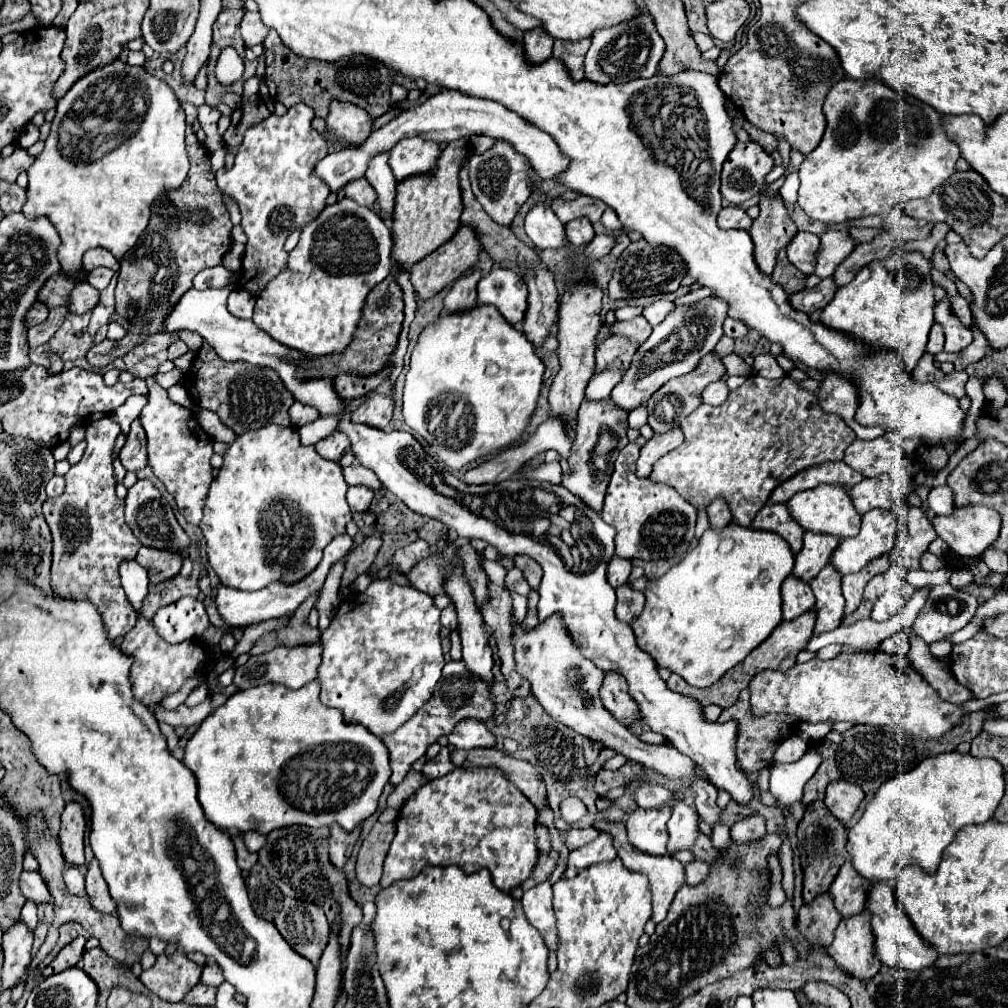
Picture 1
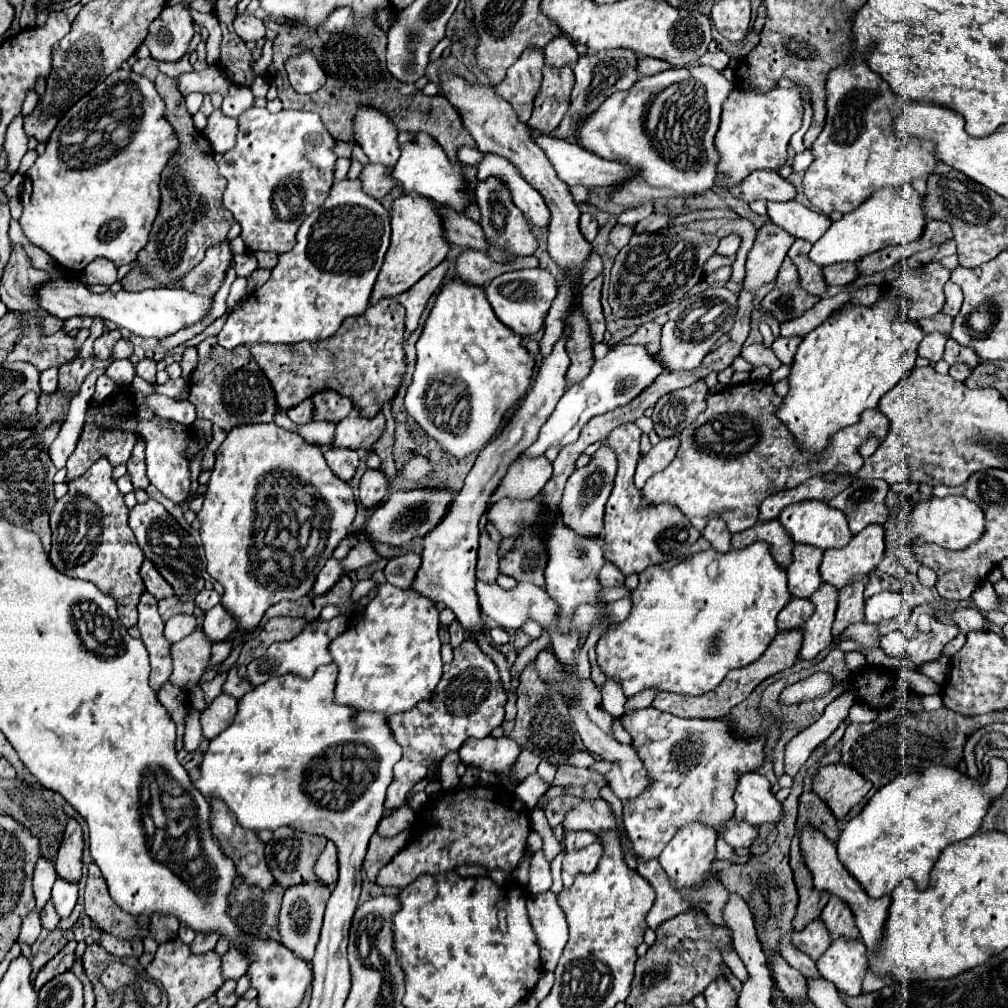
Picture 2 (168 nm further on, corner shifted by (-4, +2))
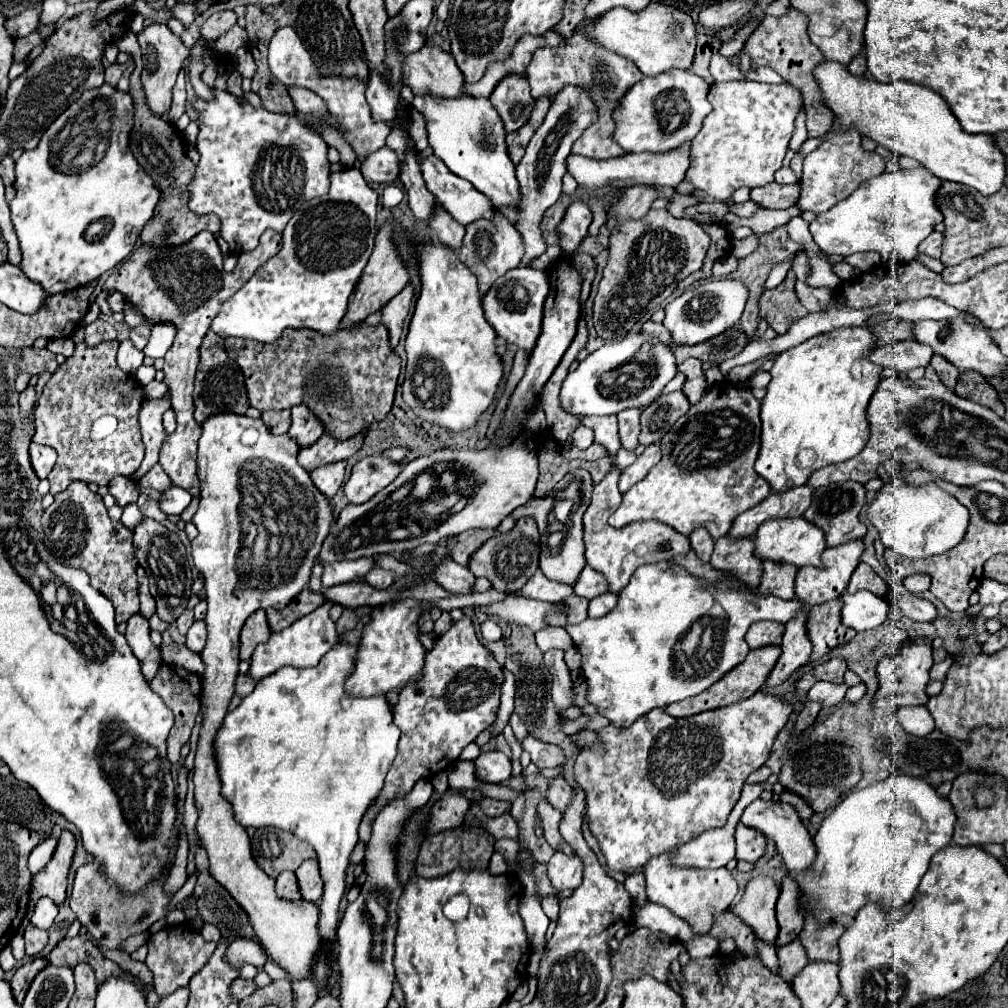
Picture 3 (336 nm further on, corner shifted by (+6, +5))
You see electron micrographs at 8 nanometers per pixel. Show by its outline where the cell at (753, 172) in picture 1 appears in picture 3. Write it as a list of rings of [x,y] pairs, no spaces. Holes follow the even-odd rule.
[[[777,182],[765,184],[761,188],[751,190],[751,200],[759,204],[761,208],[771,208],[771,210],[781,210],[781,208],[791,208],[799,200],[799,184],[789,184],[781,186]]]

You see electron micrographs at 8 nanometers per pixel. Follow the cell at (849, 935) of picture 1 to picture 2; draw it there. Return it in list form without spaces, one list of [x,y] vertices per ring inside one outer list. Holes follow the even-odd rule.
[[[839,937],[817,961],[823,979],[837,985],[847,995],[859,995],[863,977],[869,971],[869,951],[861,939]]]

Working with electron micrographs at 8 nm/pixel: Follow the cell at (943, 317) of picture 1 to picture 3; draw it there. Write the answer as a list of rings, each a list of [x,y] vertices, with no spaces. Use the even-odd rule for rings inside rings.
[[[933,356],[931,358],[931,366],[933,366],[933,370],[939,374],[939,378],[941,378],[941,382],[947,386],[947,388],[955,388],[955,384],[957,384],[957,378],[959,378],[959,370],[953,366],[953,364],[949,364],[947,360],[941,360],[939,356]]]

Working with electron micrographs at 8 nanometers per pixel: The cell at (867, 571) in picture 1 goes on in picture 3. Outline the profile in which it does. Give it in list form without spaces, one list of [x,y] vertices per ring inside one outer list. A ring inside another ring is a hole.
[[[831,600],[829,604],[821,604],[821,608],[809,608],[807,612],[807,636],[813,644],[813,652],[811,652],[811,658],[809,658],[809,664],[811,662],[817,662],[821,656],[825,656],[827,652],[831,652],[833,648],[845,644],[845,642],[851,642],[855,638],[857,632],[853,632],[853,628],[845,628],[841,624],[841,600]]]

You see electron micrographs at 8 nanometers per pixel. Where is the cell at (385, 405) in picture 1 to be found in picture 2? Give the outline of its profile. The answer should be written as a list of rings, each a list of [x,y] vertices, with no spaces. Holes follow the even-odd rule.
[[[353,411],[351,415],[347,415],[347,419],[339,421],[333,447],[369,449],[381,437],[383,429],[385,417],[381,411],[375,417],[363,417],[359,411]]]

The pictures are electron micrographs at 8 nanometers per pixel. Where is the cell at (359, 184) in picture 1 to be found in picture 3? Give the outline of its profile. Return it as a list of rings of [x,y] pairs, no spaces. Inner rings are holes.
[[[383,146],[363,160],[361,172],[363,178],[369,182],[391,184],[399,178],[399,158],[391,148]]]

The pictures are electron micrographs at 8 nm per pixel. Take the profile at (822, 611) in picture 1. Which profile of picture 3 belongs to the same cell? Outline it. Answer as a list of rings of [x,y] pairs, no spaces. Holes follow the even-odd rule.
[[[805,610],[797,614],[797,620],[791,620],[789,624],[785,624],[781,650],[783,654],[777,660],[773,672],[769,674],[765,686],[783,684],[793,672],[797,672],[809,660],[811,644],[809,644],[809,638],[805,636]]]

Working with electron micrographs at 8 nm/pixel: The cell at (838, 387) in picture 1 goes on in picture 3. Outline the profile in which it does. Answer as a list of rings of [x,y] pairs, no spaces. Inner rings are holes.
[[[863,326],[859,328],[837,328],[827,334],[813,336],[803,344],[775,356],[773,368],[769,370],[771,382],[767,394],[761,400],[761,448],[755,462],[755,472],[769,482],[771,492],[785,492],[795,486],[805,486],[809,476],[829,464],[845,462],[857,456],[867,444],[867,404],[873,396],[881,376],[881,368],[865,360],[873,336]]]

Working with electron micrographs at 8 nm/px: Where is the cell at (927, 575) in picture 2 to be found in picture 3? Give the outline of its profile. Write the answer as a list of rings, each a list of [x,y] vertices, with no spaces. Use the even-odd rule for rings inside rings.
[[[909,576],[903,580],[903,584],[909,592],[925,592],[929,588],[929,578],[927,576]]]

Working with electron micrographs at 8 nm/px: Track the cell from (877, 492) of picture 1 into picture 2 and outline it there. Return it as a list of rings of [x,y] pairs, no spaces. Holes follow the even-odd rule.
[[[857,479],[845,491],[841,491],[829,505],[841,509],[847,519],[849,527],[859,533],[863,527],[871,523],[885,523],[889,519],[889,507],[885,503],[889,491],[889,483],[881,479]]]

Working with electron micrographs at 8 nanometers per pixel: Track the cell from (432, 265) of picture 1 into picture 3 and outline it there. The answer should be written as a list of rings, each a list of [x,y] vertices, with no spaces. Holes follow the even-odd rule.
[[[405,286],[401,290],[401,294],[397,294],[393,300],[389,300],[379,312],[371,314],[365,324],[371,324],[371,326],[385,326],[389,330],[389,342],[391,342],[391,348],[395,348],[399,344],[399,338],[401,338],[401,330],[403,330],[403,322],[409,314],[409,308],[411,308],[411,302],[413,302],[413,288],[411,286]]]

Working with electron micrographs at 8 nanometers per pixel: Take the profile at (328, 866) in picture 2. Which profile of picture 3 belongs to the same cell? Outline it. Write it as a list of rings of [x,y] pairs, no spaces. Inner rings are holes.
[[[309,860],[309,862],[301,864],[295,870],[295,876],[297,876],[297,882],[299,882],[301,898],[307,900],[307,902],[317,902],[323,894],[323,884],[321,884],[317,860]]]

